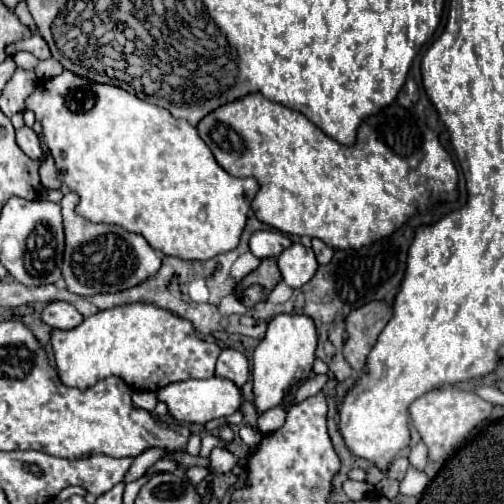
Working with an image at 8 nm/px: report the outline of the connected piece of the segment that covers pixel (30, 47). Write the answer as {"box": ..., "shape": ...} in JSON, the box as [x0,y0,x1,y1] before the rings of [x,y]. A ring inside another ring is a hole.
{"box":[12,33,50,59],"shape":[[[34,33],[30,39],[24,39],[22,43],[14,43],[12,53],[16,53],[16,51],[30,51],[38,59],[48,59],[50,57],[50,49],[48,49],[46,41],[38,33]]]}

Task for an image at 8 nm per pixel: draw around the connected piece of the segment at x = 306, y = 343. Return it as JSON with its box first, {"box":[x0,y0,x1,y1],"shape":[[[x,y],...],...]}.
{"box":[252,315,316,415],"shape":[[[276,315],[268,323],[266,337],[254,351],[252,357],[252,383],[254,403],[258,415],[278,407],[292,386],[308,377],[314,365],[316,351],[316,327],[306,315]]]}

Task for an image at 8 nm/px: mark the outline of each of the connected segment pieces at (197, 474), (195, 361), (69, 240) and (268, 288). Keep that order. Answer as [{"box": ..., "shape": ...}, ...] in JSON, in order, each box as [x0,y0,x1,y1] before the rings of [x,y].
[{"box":[186,466,210,484],"shape":[[[199,466],[191,467],[186,471],[186,475],[189,481],[193,484],[200,483],[206,477],[206,475],[209,474],[210,474],[209,468],[204,468]]]},{"box":[50,303,220,391],"shape":[[[142,303],[98,311],[68,331],[52,329],[50,345],[60,381],[78,389],[88,389],[110,375],[122,377],[128,387],[138,391],[144,391],[146,385],[156,391],[174,381],[208,379],[214,375],[214,365],[220,355],[216,343],[198,339],[188,319]]]},{"box":[60,191,162,295],"shape":[[[66,191],[60,207],[64,209],[64,233],[66,233],[66,249],[62,275],[66,281],[66,289],[76,295],[96,295],[96,293],[116,293],[144,283],[154,277],[162,267],[162,255],[154,251],[142,235],[128,233],[118,225],[106,223],[90,223],[80,217],[74,209],[78,205],[78,195],[74,191]]]},{"box":[236,259,282,307],"shape":[[[262,259],[260,267],[254,269],[250,275],[246,275],[238,287],[236,287],[236,295],[238,299],[246,305],[246,307],[254,307],[262,301],[268,299],[268,295],[272,293],[272,289],[282,281],[280,269],[276,259]]]}]

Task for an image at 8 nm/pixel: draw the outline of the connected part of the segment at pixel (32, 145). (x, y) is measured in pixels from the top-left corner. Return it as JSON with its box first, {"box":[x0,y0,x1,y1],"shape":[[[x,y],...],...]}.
{"box":[16,127,44,161],"shape":[[[22,127],[16,131],[16,143],[18,147],[32,159],[32,161],[40,161],[44,151],[40,147],[40,137],[30,129],[30,127]]]}

